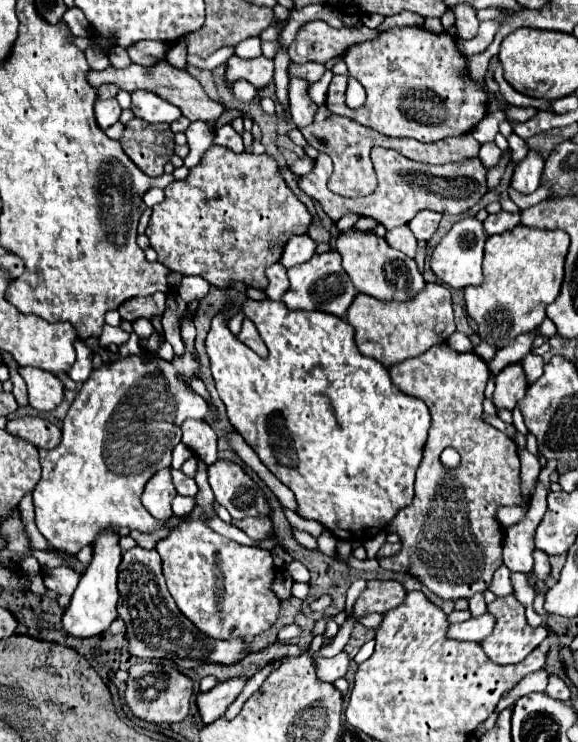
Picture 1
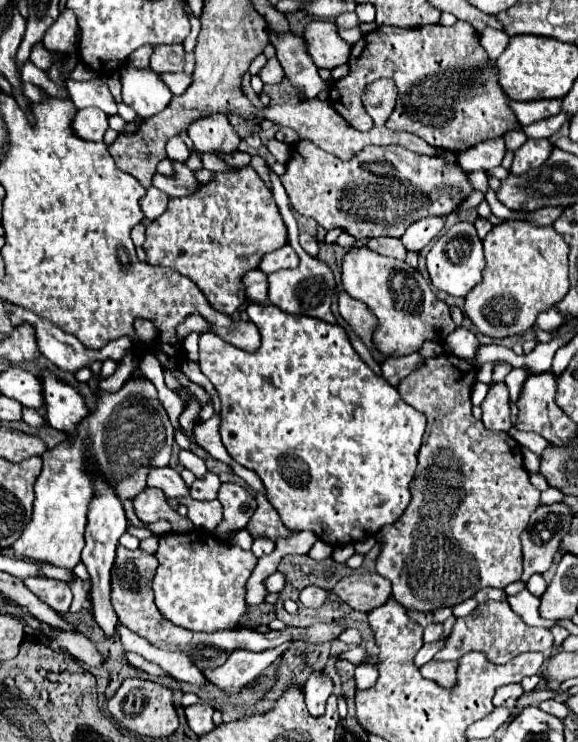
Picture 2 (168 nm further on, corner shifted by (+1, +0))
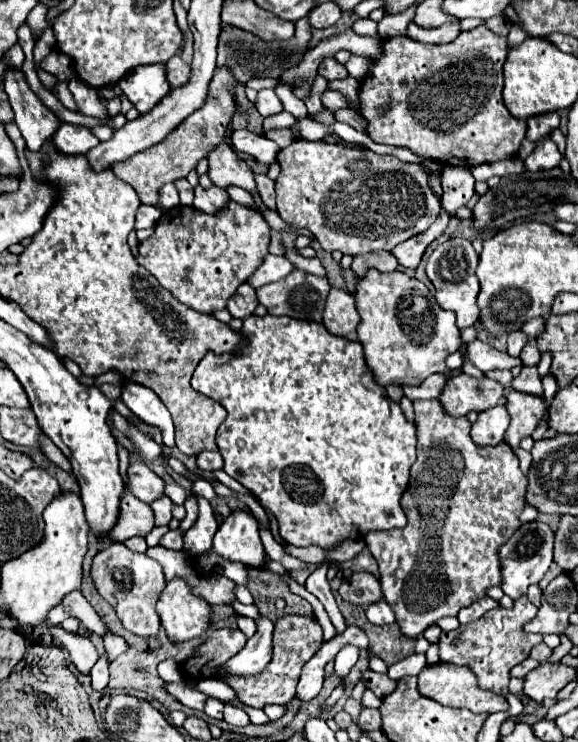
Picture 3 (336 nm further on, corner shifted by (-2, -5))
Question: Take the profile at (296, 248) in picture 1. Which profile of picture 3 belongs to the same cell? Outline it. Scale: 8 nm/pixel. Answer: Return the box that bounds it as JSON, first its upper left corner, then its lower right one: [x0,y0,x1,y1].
[247,255,295,289]

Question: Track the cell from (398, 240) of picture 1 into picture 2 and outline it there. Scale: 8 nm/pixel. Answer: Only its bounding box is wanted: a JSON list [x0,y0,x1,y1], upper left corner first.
[366,238,406,260]

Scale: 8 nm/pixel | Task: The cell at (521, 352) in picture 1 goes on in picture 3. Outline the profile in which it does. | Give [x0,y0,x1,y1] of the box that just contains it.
[439,373,505,415]

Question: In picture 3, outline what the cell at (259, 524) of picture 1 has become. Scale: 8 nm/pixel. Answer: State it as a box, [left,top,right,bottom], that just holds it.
[150,496,174,525]

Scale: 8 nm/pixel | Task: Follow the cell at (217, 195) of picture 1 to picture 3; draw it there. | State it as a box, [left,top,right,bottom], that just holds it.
[137,201,271,315]

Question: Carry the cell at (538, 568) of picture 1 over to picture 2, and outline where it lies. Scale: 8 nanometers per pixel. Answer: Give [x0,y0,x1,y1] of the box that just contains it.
[526,574,546,598]

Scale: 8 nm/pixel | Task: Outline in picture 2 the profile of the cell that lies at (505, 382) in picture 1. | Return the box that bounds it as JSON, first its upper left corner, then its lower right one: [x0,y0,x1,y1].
[482,382,512,432]

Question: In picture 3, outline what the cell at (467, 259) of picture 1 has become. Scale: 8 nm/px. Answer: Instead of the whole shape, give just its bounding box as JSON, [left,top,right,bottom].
[427,237,479,329]

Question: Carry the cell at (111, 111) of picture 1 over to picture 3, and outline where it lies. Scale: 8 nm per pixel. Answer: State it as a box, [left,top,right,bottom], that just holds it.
[53,123,99,155]

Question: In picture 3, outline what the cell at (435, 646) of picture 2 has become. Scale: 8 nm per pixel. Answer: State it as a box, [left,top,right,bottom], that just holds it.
[389,653,427,681]

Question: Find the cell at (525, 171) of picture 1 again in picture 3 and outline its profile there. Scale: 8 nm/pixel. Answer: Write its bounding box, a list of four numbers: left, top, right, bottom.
[523,139,561,171]

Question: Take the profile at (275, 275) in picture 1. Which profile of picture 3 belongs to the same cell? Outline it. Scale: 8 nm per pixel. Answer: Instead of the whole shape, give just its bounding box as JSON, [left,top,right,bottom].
[227,283,259,319]

